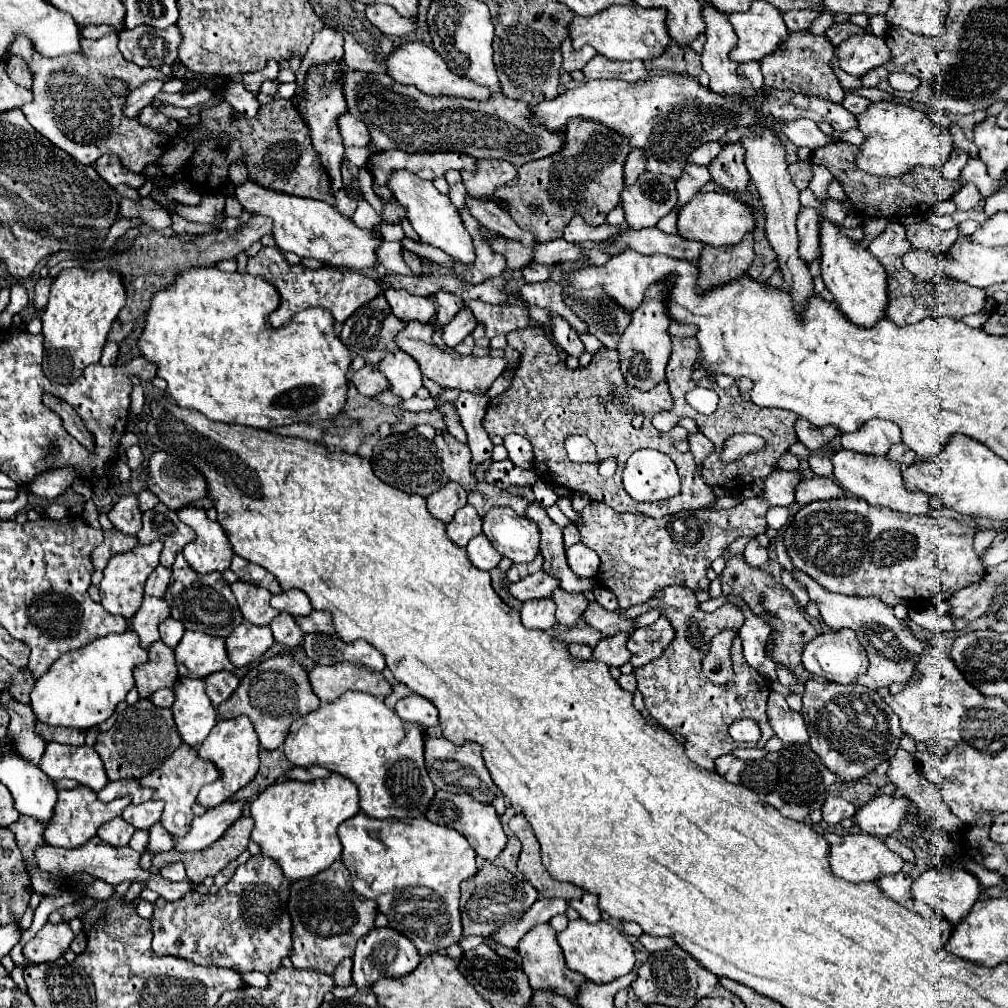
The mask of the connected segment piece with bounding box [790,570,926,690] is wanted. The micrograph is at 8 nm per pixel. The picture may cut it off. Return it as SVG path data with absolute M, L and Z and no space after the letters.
M792 570L790 574L794 576L796 582L800 582L806 588L810 600L816 602L826 626L830 626L832 630L852 628L856 632L858 640L862 642L862 646L866 648L870 666L868 666L866 674L856 678L858 684L868 686L872 690L878 690L878 688L890 686L892 682L906 682L912 676L914 666L918 662L918 656L922 654L926 644L912 634L906 620L898 620L892 614L890 606L886 606L882 600L870 598L870 596L858 598L858 596L844 596L844 594L828 592L828 590L824 590L824 586L820 586L816 580L812 580L808 574L804 574L800 570Z

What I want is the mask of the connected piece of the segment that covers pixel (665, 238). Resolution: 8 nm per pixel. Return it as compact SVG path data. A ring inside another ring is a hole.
M642 228L642 230L626 230L618 244L608 248L608 254L618 254L626 246L634 248L640 254L666 254L670 258L680 260L698 260L704 244L696 240L684 240L678 234L666 234L658 228Z

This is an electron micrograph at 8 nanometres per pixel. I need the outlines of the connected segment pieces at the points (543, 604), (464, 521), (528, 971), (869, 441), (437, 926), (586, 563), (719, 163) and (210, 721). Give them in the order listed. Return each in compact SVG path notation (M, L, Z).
M542 598L542 600L524 602L520 614L522 614L522 622L524 622L526 628L552 630L554 624L556 624L554 610L556 610L554 600L552 598Z
M466 504L454 516L454 520L446 528L448 538L460 546L466 546L474 536L482 534L482 518L478 516L476 508Z
M540 924L540 926L532 928L530 932L526 932L518 944L518 950L522 954L522 970L528 976L532 988L550 988L556 994L568 996L570 1000L576 998L578 986L584 982L584 976L568 970L568 966L564 964L564 954L560 952L560 946L556 940L556 930L550 924Z
M870 420L852 434L842 434L842 446L862 454L886 454L888 448L900 442L902 432L894 422Z
M358 812L354 818L346 820L338 828L338 836L342 842L342 862L350 870L352 886L364 898L370 898L378 904L378 910L388 918L390 928L408 936L420 956L438 952L456 944L462 936L460 924L460 882L472 878L476 874L476 854L468 840L444 826L436 826L426 818L412 820L376 820Z
M574 544L574 546L566 548L566 556L568 556L568 564L574 570L574 574L578 574L582 578L592 578L598 574L600 558L588 546Z
M738 142L726 144L724 150L712 160L710 174L712 180L716 180L716 184L724 190L744 192L750 182L750 174L744 166L744 148Z
M178 678L176 700L172 704L172 714L182 740L190 746L200 746L208 732L216 724L216 708L206 696L204 680L184 680Z

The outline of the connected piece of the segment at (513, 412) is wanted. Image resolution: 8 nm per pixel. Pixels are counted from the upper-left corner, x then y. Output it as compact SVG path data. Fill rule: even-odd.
M540 328L514 330L506 338L508 344L514 350L518 350L522 358L518 362L510 388L490 400L482 424L488 430L488 434L496 434L504 438L506 434L514 432L528 438L534 448L534 472L538 474L538 478L542 478L546 484L566 486L570 490L582 490L592 500L604 502L616 512L632 512L634 508L652 518L662 518L680 510L710 508L716 504L718 496L694 472L696 464L692 454L690 452L682 454L676 450L676 442L686 440L688 432L680 426L674 426L670 432L662 434L652 426L652 416L672 406L672 396L668 392L666 382L646 392L628 386L620 372L618 350L608 350L608 348L602 348L598 354L594 354L588 368L570 370L568 366L560 364L556 348L550 344L550 340L544 336ZM634 412L646 414L640 428L632 426ZM570 434L588 436L598 450L598 458L602 460L616 458L618 462L616 474L612 478L602 478L598 474L598 462L574 464L570 458L566 458L564 440ZM638 448L654 448L658 452L668 454L674 460L682 480L682 492L678 496L668 500L658 500L658 502L638 502L638 504L632 502L632 498L622 488L622 470L626 460Z

